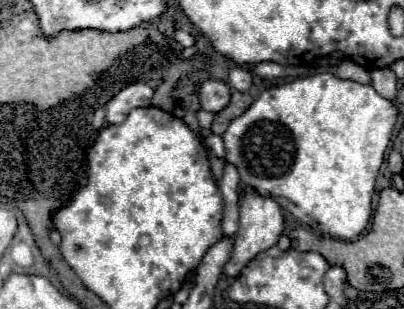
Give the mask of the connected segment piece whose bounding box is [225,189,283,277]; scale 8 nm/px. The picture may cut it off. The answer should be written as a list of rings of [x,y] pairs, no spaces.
[[[245,189],[243,197],[241,197],[241,205],[239,205],[239,231],[235,235],[233,257],[225,265],[225,275],[227,277],[237,277],[241,273],[241,269],[247,265],[247,261],[251,261],[261,251],[273,247],[277,243],[277,239],[279,239],[281,233],[283,233],[281,207],[273,199],[259,197],[253,189]]]

